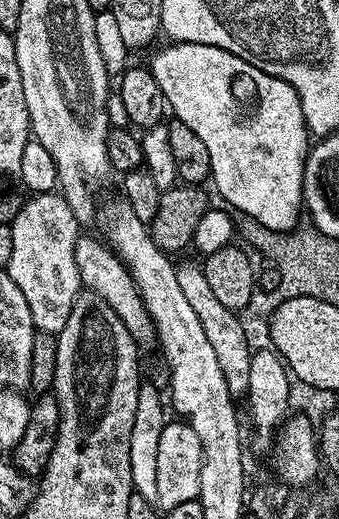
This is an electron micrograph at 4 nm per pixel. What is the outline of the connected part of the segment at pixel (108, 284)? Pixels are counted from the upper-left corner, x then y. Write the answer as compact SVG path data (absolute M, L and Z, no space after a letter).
M86 235L79 236L76 243L76 271L80 271L83 286L89 292L100 295L116 311L116 315L120 315L124 327L128 327L132 339L137 341L139 346L146 347L149 341L155 340L154 324L133 278L121 259L103 240L97 241L96 238Z

